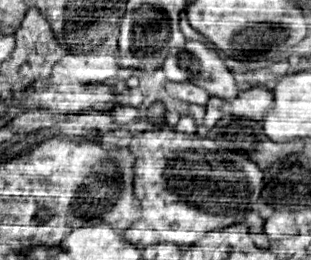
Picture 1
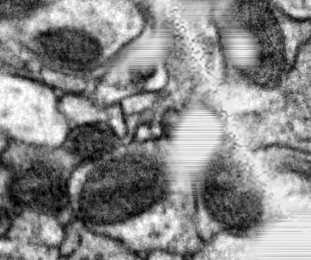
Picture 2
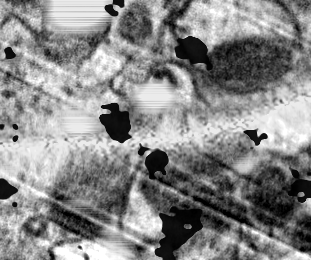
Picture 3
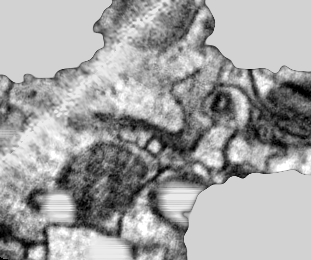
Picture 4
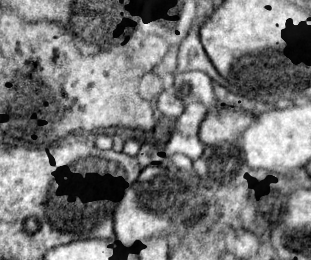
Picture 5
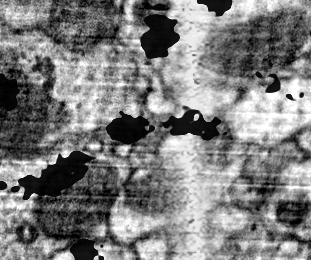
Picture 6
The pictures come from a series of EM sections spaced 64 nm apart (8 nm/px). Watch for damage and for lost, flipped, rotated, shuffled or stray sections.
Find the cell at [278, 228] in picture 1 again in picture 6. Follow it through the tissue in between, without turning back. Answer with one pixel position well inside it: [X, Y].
[229, 220]

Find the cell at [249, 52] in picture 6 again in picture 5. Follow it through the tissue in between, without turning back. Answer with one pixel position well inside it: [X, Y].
[263, 45]

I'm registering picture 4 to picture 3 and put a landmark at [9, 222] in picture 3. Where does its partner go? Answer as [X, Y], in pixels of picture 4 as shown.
[13, 187]

